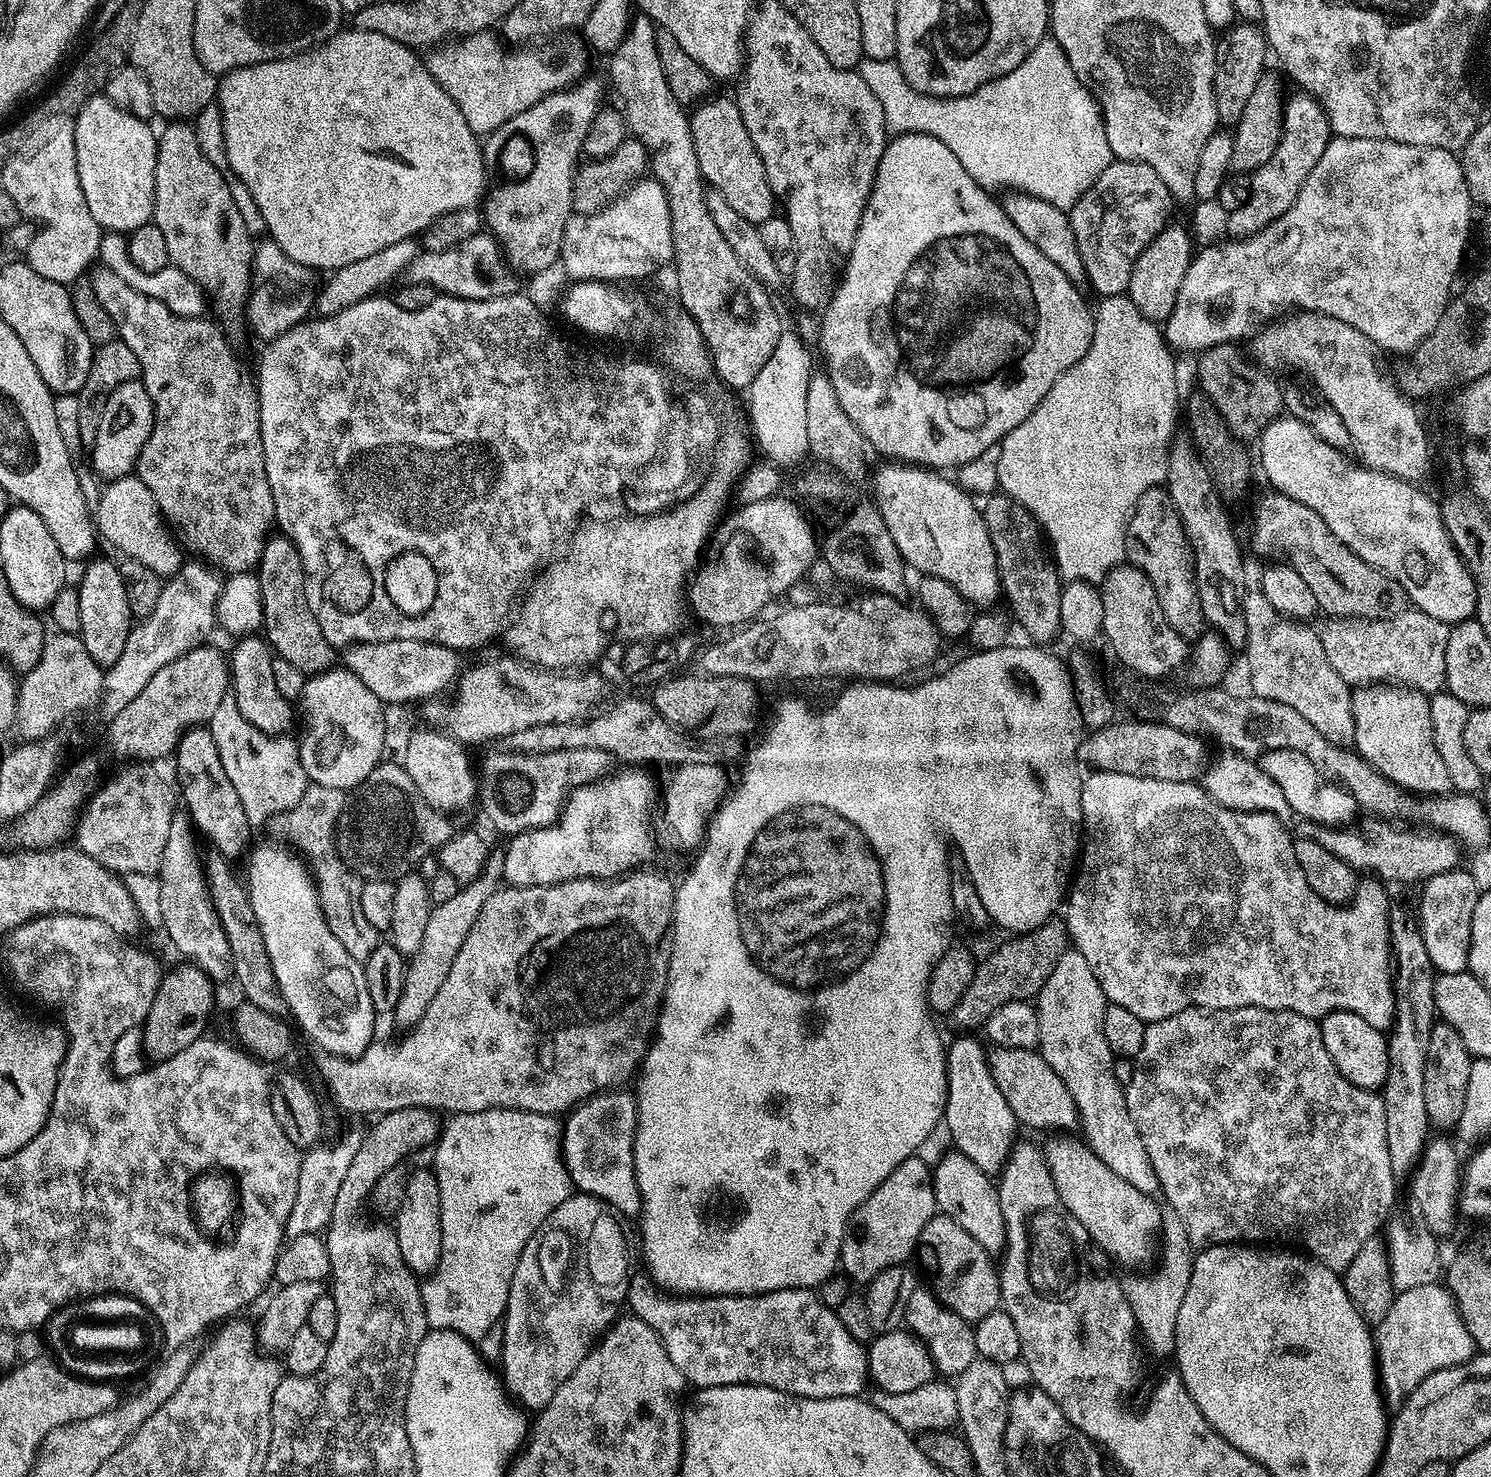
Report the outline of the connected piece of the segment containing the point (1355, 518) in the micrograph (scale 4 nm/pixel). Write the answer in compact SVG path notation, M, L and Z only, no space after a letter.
M1287 414L1277 416L1266 426L1260 435L1258 447L1258 468L1264 471L1265 478L1272 483L1269 485L1282 495L1294 498L1294 502L1310 506L1310 510L1317 512L1322 522L1326 522L1338 542L1342 542L1370 566L1394 578L1417 609L1449 626L1475 617L1474 578L1470 578L1462 558L1456 553L1456 547L1450 542L1446 526L1442 526L1439 503L1435 499L1431 500L1420 486L1411 480L1365 468L1355 459L1347 460L1344 457L1347 455L1341 449L1330 446L1330 442L1324 442L1310 426L1306 426L1306 422Z

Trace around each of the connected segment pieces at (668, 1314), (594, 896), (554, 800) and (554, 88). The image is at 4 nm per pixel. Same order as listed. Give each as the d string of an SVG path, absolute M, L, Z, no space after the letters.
M633 1275L628 1286L627 1307L631 1315L636 1316L646 1326L650 1326L658 1334L662 1346L666 1346L666 1352L670 1354L670 1360L674 1366L684 1375L689 1385L696 1384L697 1389L710 1386L730 1386L731 1384L757 1384L773 1388L779 1392L788 1392L791 1396L805 1396L806 1398L838 1398L839 1396L860 1396L863 1393L864 1383L869 1383L868 1353L861 1341L854 1339L850 1330L842 1326L839 1315L833 1309L828 1308L820 1301L819 1295L811 1288L791 1288L790 1290L778 1290L767 1292L761 1296L689 1296L687 1294L665 1294L652 1283L647 1275Z
M633 870L626 876L607 882L603 880L564 880L560 884L551 884L550 886L526 886L525 888L501 887L488 899L486 906L482 906L482 914L478 914L478 922L474 922L470 934L466 934L466 942L462 942L462 950L458 950L458 956L454 958L454 966L450 966L450 972L446 974L446 982L442 982L442 987L438 989L438 994L434 994L434 998L430 1001L430 1006L426 1006L426 1014L405 1035L408 1037L397 1048L392 1044L374 1042L360 1056L346 1057L324 1054L319 1057L321 1060L317 1062L316 1068L320 1071L320 1080L324 1083L324 1088L328 1091L329 1098L342 1111L349 1112L352 1116L372 1116L371 1118L379 1118L390 1114L394 1110L406 1110L407 1108L430 1108L439 1110L441 1113L443 1113L442 1111L448 1112L447 1114L481 1112L482 1110L490 1110L491 1108L513 1108L519 1112L537 1112L543 1116L556 1116L557 1114L567 1113L569 1110L575 1108L577 1104L584 1103L585 1100L588 1100L592 1096L599 1096L602 1092L616 1090L621 1086L627 1085L624 1083L628 1079L631 1081L639 1073L640 1066L644 1062L644 1056L648 1052L648 1046L654 1039L656 1022L660 1018L660 1005L664 1003L664 991L668 985L670 933L672 930L672 915L676 909L677 885L675 883L671 884L660 872L648 871L652 870Z
M583 748L582 750L554 750L553 752L522 752L519 750L511 750L512 752L492 752L484 760L484 773L479 773L479 793L481 799L484 798L484 812L488 815L488 820L500 832L505 832L505 837L511 838L530 828L548 828L550 825L557 823L561 819L562 809L565 807L566 801L576 788L582 788L587 784L595 784L599 780L603 780L605 776L613 771L614 757L612 753L606 750L598 750L597 748Z
M491 31L473 32L459 42L433 47L426 56L430 74L454 98L474 133L498 130L498 126L510 122L522 110L530 110L534 102L569 88L587 73L584 71L588 68L589 49L579 35L560 34L543 42L509 47L509 52L503 48L501 37L492 35Z

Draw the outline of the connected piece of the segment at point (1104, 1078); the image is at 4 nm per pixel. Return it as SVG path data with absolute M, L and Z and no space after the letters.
M1075 950L1064 952L1062 958L1058 958L1058 966L1054 966L1050 978L1046 978L1039 996L1034 1000L1040 1035L1038 1051L1042 1058L1046 1058L1046 1062L1050 1062L1050 1070L1054 1070L1054 1074L1058 1074L1062 1082L1066 1082L1066 1090L1070 1090L1076 1109L1080 1111L1080 1124L1084 1128L1083 1139L1092 1152L1098 1154L1102 1162L1112 1165L1114 1174L1126 1178L1130 1186L1156 1194L1160 1192L1160 1183L1154 1174L1150 1154L1146 1154L1146 1146L1142 1146L1138 1126L1134 1126L1134 1118L1130 1118L1130 1110L1124 1097L1125 1087L1114 1076L1114 1057L1110 1046L1106 1046L1106 1034L1102 1034L1102 1018L1108 1005L1107 998L1102 994L1102 986L1098 986L1098 978L1094 978L1094 970L1090 970L1086 958L1082 958L1082 954Z

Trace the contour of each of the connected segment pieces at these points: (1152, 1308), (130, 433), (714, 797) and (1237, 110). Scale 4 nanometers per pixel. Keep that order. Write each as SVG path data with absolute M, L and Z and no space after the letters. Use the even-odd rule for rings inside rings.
M1168 1214L1162 1220L1162 1255L1159 1257L1160 1269L1149 1276L1132 1274L1124 1284L1124 1293L1132 1303L1136 1326L1141 1337L1148 1339L1148 1344L1164 1356L1176 1351L1176 1319L1178 1306L1182 1306L1182 1298L1186 1298L1186 1286L1190 1286L1190 1274L1194 1259L1193 1245L1188 1242L1188 1235L1180 1217ZM1164 1252L1164 1257L1163 1256Z
M143 379L122 382L122 386L105 399L100 418L94 425L90 443L97 474L105 476L104 480L108 482L129 475L135 469L142 446L146 446L146 438L150 438L155 424L156 405L152 403L152 395L148 393Z
M681 764L673 771L676 773L669 778L668 785L662 788L664 809L661 812L659 809L658 823L654 828L661 845L695 849L705 839L712 813L719 808L730 788L730 780L728 784L728 776L724 770L719 764Z
M1233 23L1217 39L1214 94L1216 95L1216 114L1221 125L1235 126L1242 118L1242 110L1245 109L1246 102L1258 85L1260 76L1266 72L1264 63L1267 62L1268 56L1270 57L1268 38L1255 23Z

